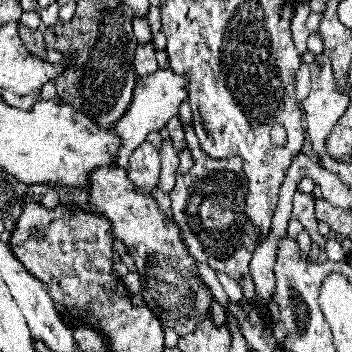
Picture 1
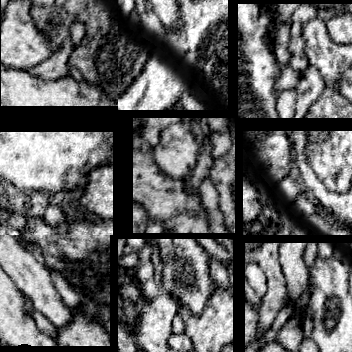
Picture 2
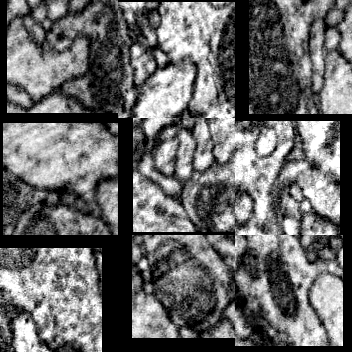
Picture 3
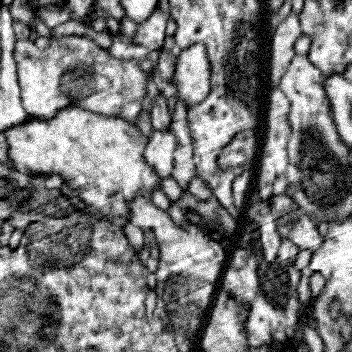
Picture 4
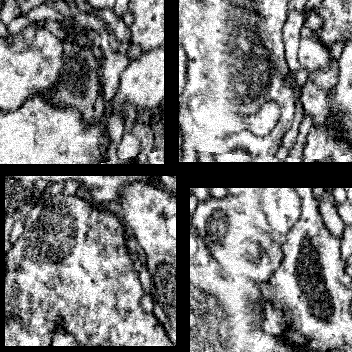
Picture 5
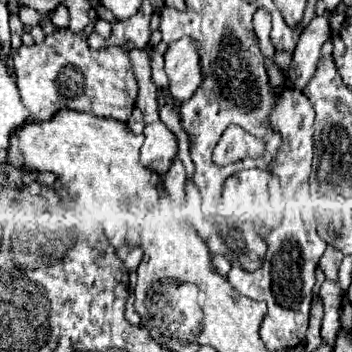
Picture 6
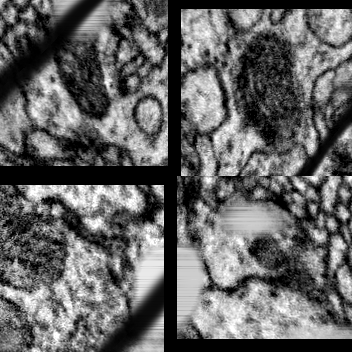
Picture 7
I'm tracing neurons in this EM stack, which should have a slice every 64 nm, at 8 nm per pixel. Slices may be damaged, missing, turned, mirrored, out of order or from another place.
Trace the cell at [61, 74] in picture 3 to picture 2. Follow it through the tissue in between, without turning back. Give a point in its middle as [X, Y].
[16, 43]

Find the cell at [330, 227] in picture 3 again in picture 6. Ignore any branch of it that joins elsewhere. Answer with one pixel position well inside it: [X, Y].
[332, 259]

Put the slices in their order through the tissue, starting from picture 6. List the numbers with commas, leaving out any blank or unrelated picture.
6, 4, 7, 5, 3, 1, 2

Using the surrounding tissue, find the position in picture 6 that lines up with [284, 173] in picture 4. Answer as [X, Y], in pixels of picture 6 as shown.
[308, 181]

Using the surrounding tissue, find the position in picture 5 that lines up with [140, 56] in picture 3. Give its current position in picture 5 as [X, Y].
[112, 52]

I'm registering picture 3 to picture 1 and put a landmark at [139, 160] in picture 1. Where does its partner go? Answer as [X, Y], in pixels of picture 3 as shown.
[154, 157]

